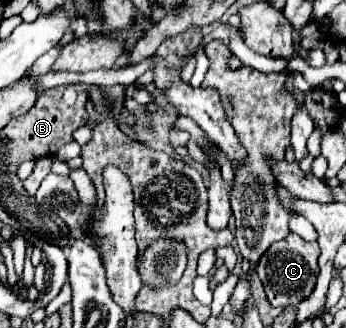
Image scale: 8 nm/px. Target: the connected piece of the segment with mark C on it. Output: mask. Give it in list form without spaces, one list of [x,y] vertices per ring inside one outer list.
[[[291,234],[281,242],[273,242],[267,248],[267,254],[259,258],[255,270],[259,274],[259,280],[265,286],[265,294],[275,308],[285,308],[285,306],[297,306],[311,290],[315,290],[315,278],[319,274],[317,266],[319,258],[319,244],[317,242],[305,242],[301,236]]]

